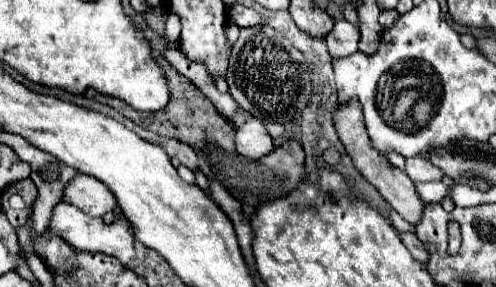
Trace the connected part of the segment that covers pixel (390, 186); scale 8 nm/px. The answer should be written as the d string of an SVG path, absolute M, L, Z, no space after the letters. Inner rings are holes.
M350 100L344 106L338 106L334 112L334 126L338 130L340 140L346 146L348 156L352 158L354 166L360 170L360 174L386 198L386 202L412 226L418 224L418 220L422 220L422 208L426 206L420 198L420 194L416 192L414 182L406 176L406 172L398 170L396 166L392 166L386 158L382 158L382 154L378 150L372 148L366 126L364 126L364 118L362 118L362 106L358 100Z

